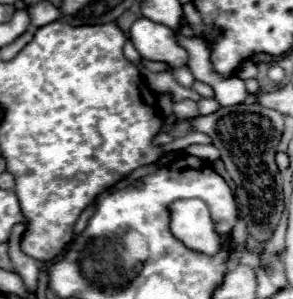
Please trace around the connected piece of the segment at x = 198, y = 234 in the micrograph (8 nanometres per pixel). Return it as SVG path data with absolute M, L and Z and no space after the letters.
M200 198L176 200L168 206L170 212L170 232L176 240L180 240L186 248L216 256L222 246L228 246L228 254L234 252L236 240L232 234L220 236L216 232L216 224L212 222L208 204Z

